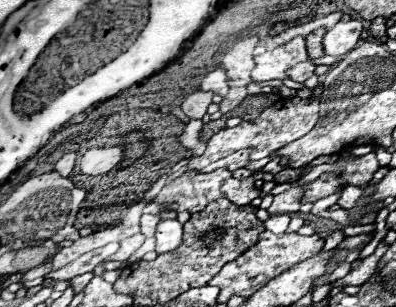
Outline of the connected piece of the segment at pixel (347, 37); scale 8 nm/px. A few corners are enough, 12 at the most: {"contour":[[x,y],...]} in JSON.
{"contour":[[339,21],[323,37],[325,55],[339,57],[359,43],[363,23]]}

